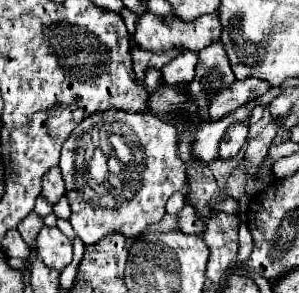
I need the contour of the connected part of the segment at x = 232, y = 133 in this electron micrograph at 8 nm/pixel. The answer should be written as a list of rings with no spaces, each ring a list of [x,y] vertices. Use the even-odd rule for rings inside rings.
[[[232,123],[220,141],[218,155],[220,157],[236,155],[244,147],[246,137],[248,137],[248,123]]]

